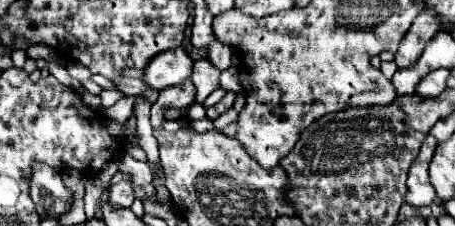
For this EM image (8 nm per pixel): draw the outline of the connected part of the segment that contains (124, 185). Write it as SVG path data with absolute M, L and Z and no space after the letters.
M123 179L111 187L109 203L113 203L115 207L131 207L133 199L135 199L135 193L133 193L129 179Z

